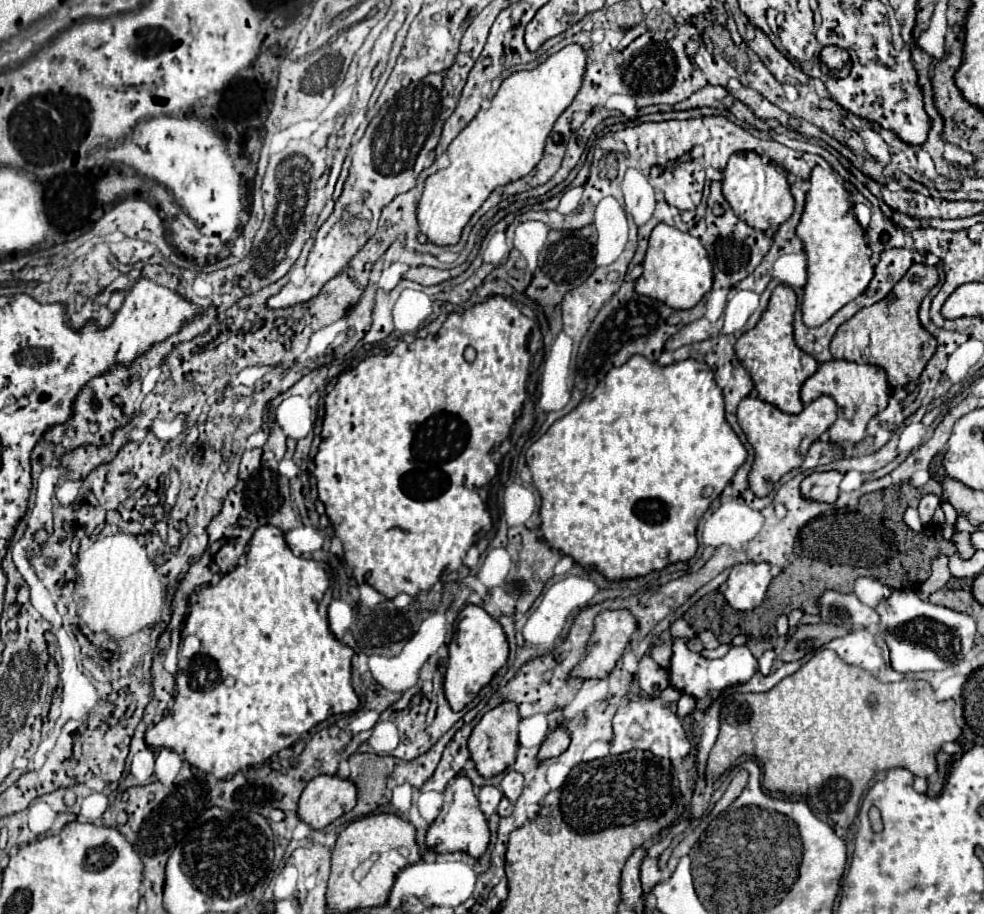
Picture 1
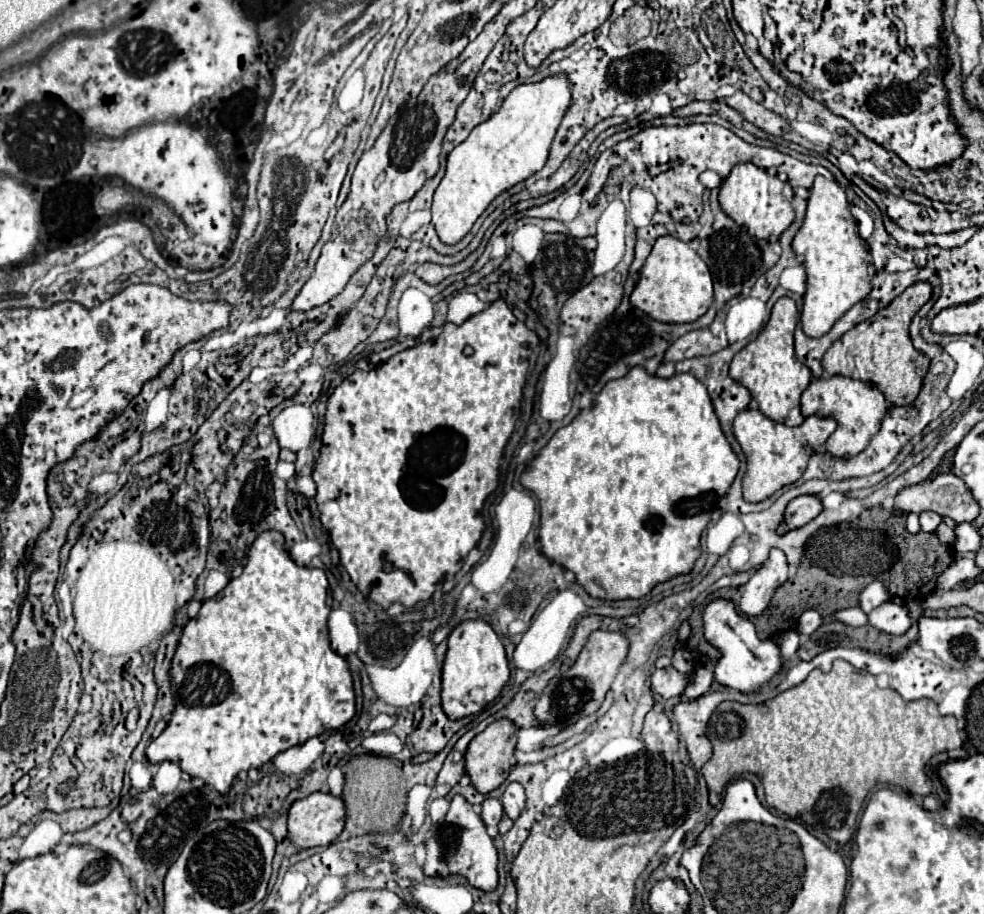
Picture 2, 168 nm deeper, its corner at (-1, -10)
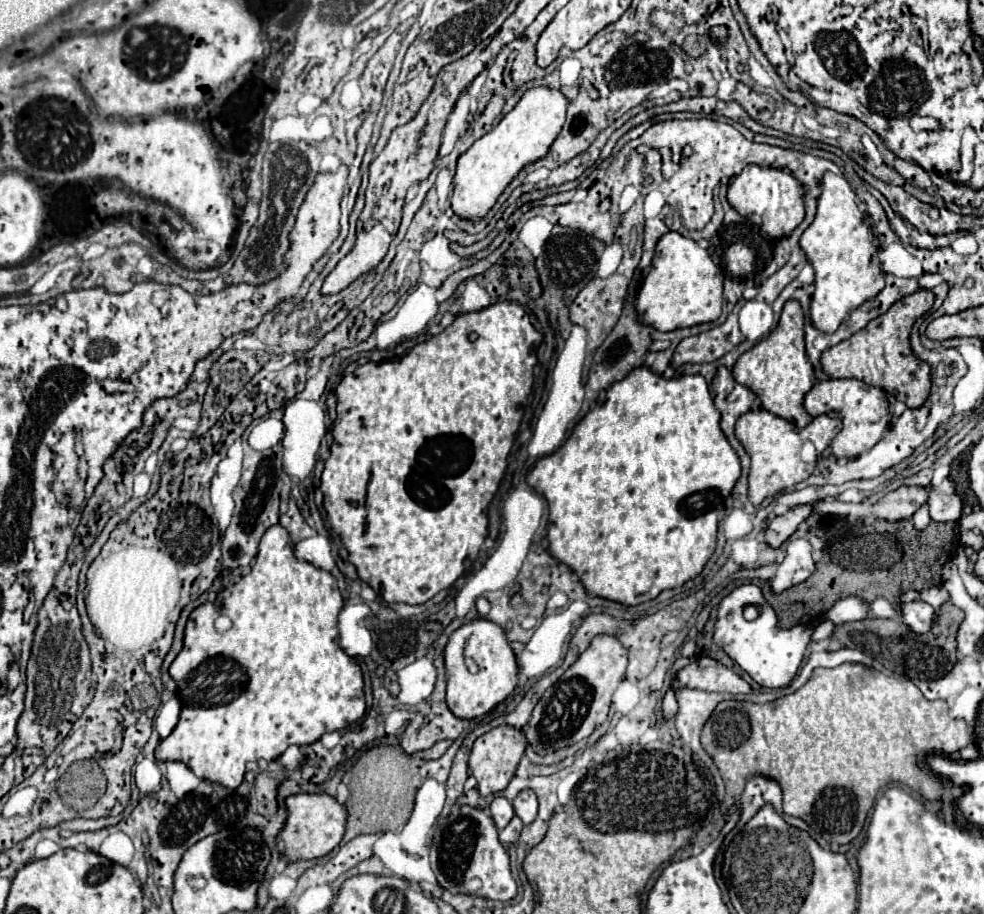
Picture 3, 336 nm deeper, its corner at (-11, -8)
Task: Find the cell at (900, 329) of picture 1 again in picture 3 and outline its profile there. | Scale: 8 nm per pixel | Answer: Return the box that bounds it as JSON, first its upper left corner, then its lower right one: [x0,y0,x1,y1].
[821,290,935,408]

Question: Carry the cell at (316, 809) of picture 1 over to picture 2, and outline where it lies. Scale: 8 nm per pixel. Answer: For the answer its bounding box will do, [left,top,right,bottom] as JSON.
[289,792,345,848]

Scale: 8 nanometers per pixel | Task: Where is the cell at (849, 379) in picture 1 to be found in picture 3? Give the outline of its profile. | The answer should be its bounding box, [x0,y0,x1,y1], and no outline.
[803,380,893,458]

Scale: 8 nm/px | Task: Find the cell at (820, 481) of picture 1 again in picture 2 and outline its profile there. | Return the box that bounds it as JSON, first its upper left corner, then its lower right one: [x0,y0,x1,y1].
[779,494,823,534]

